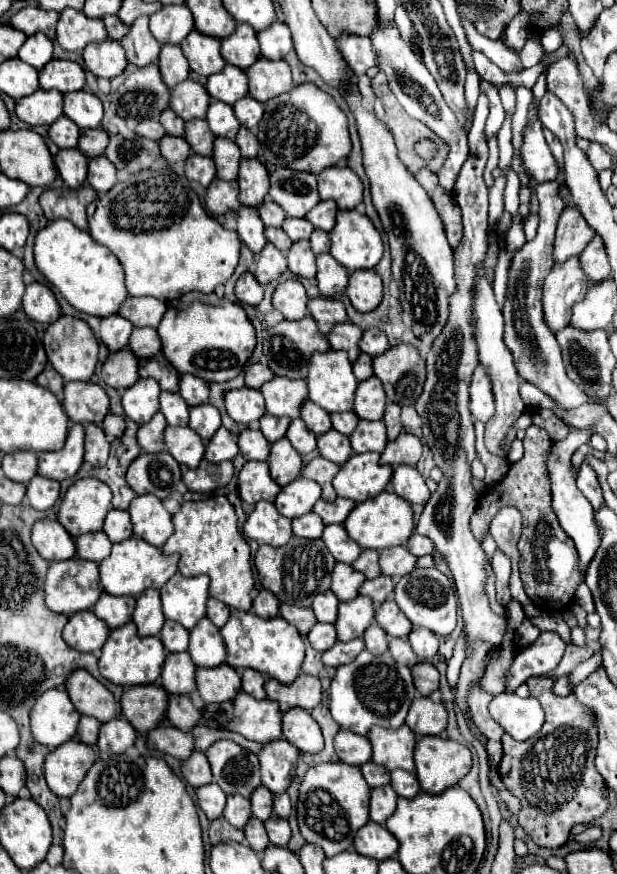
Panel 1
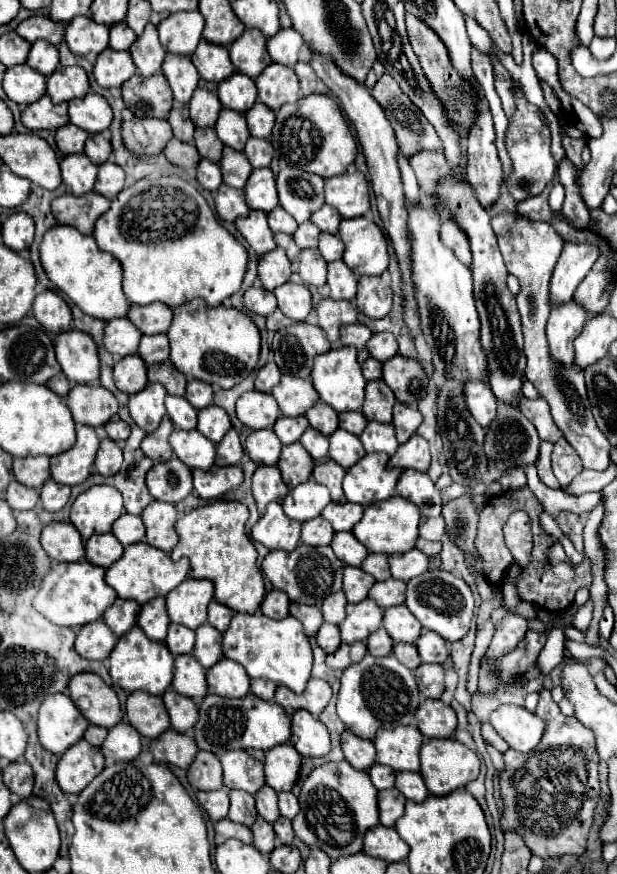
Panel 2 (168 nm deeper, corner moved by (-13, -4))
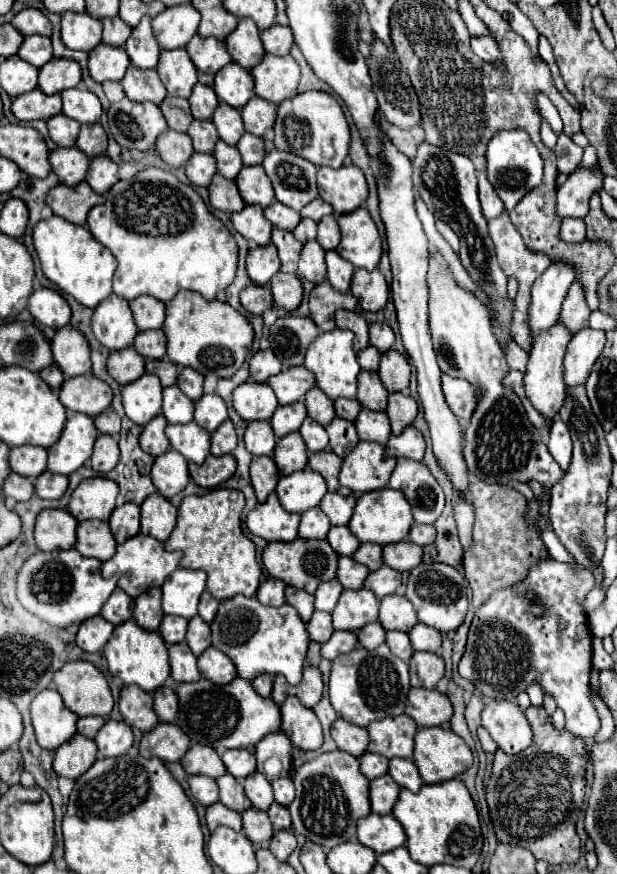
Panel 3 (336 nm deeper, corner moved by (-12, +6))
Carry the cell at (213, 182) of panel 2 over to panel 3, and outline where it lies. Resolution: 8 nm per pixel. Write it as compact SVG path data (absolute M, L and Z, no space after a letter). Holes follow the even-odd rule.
M194 153L190 161L186 163L186 175L192 185L202 185L208 187L212 177L216 175L216 161L214 155L206 153Z

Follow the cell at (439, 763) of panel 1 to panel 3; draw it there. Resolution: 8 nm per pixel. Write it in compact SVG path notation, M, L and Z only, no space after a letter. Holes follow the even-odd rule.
M418 729L414 763L424 783L444 783L462 775L474 761L470 747L450 729Z

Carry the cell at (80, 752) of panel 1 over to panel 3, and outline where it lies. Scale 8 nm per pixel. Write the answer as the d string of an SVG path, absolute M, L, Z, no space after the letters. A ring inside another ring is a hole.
M76 733L72 739L62 743L54 755L54 771L60 777L78 779L94 765L98 749L92 739Z

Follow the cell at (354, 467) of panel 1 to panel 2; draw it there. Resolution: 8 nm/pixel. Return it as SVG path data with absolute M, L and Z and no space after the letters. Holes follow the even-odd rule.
M367 453L359 463L347 469L343 491L347 501L363 507L393 497L401 469L387 467L389 457L383 453Z

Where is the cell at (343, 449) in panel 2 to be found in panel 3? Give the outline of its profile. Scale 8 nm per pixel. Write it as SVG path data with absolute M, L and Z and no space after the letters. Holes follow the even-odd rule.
M340 417L332 419L332 423L326 427L326 433L330 437L330 447L338 457L346 457L346 453L350 453L360 441L354 423Z

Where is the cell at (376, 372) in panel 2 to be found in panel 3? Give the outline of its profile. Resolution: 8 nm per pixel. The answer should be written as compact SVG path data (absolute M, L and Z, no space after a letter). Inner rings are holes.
M366 347L364 351L358 353L358 363L360 363L362 369L376 371L378 369L378 361L380 361L380 353L374 347Z

